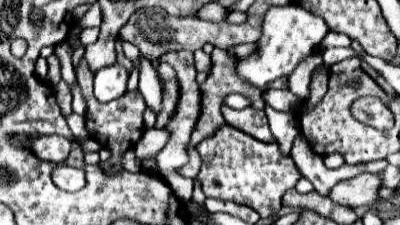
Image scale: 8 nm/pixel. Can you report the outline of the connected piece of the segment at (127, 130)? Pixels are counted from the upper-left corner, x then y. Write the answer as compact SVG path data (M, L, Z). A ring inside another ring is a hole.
M80 61L78 69L76 69L76 75L78 75L78 81L80 81L80 87L88 99L88 111L86 111L86 131L88 131L88 137L98 141L102 147L106 147L112 155L110 155L110 161L102 161L100 163L100 169L104 173L116 173L116 171L124 171L122 169L122 155L132 149L138 139L142 137L144 133L144 123L142 123L142 113L144 113L144 99L140 95L139 91L126 92L120 99L116 101L110 101L110 103L98 103L92 95L92 73L88 71L88 67L84 65L84 61Z

